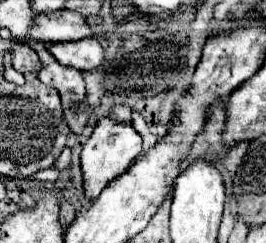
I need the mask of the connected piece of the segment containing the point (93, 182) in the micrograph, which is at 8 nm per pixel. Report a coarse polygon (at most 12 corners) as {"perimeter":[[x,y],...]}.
{"perimeter":[[105,116],[81,152],[85,196],[101,190],[141,152],[127,122]]}

